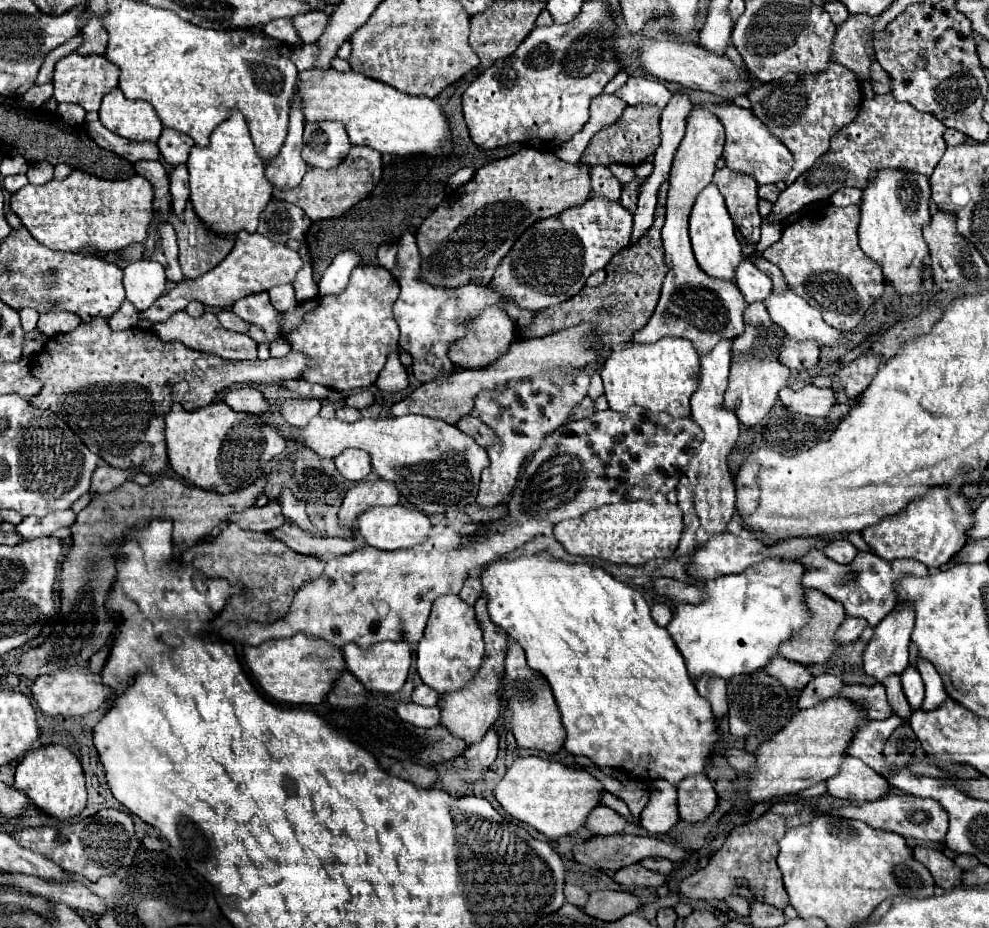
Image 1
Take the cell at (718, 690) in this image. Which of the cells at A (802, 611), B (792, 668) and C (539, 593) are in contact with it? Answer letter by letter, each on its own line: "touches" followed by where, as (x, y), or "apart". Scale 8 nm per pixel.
A: touches (713, 675)
B: apart
C: touches (705, 699)

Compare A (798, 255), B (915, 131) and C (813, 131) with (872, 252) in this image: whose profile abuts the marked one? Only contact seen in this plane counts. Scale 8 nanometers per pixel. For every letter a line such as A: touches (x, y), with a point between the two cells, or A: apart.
A: touches (862, 249)
B: touches (895, 169)
C: apart

